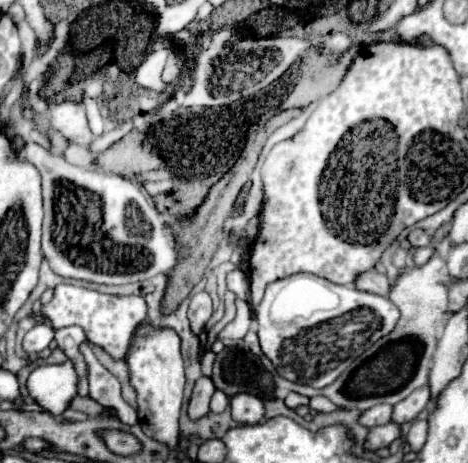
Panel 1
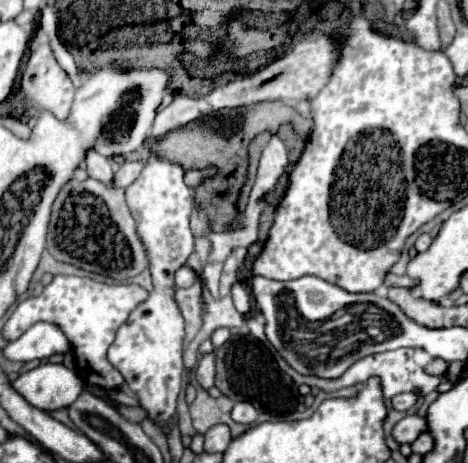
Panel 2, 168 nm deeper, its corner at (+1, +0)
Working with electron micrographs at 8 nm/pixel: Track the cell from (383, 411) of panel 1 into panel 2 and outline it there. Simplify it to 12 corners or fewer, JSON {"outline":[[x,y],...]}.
{"outline":[[412,392],[392,398],[392,408],[406,412],[418,396]]}

